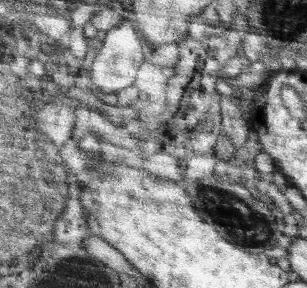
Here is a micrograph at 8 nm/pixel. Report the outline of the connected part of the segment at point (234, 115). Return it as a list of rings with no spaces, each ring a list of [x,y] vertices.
[[[220,95],[220,105],[222,105],[222,127],[226,137],[230,137],[233,146],[237,150],[241,148],[251,129],[249,126],[250,120],[242,116],[242,111],[239,109],[239,102],[234,99],[230,101],[228,97]]]

